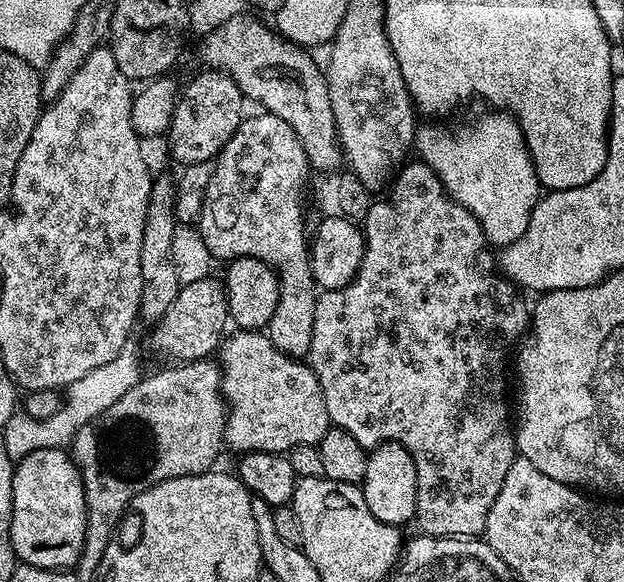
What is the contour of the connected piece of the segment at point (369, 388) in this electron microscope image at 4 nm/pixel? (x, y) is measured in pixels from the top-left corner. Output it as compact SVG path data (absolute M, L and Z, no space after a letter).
M415 160L415 163L404 165L402 169L395 175L393 185L390 187L391 198L383 198L372 201L367 217L362 219L361 229L365 235L367 247L363 253L363 260L359 265L359 272L348 286L343 286L340 290L323 290L316 297L315 311L313 312L313 340L311 341L311 353L309 355L309 365L314 370L317 380L321 384L321 392L325 396L325 408L329 412L329 420L332 427L337 430L349 432L349 436L353 436L353 440L363 442L365 436L363 434L383 434L379 436L393 436L394 441L401 443L406 450L413 456L415 467L417 468L417 476L419 477L419 487L417 488L417 508L415 509L415 518L424 535L432 538L475 538L482 535L487 528L487 517L489 516L489 508L493 508L493 500L497 500L497 492L501 492L501 484L505 484L505 476L509 476L509 468L515 462L517 451L515 448L515 435L513 433L512 423L507 422L507 382L503 379L503 373L507 370L507 357L511 354L511 349L515 346L515 341L519 337L526 335L529 330L529 302L522 298L520 287L514 282L500 276L498 273L486 274L483 270L474 270L475 261L479 258L479 253L485 247L485 235L481 224L475 219L470 212L461 204L457 204L443 189L443 181L439 179L438 174L433 172L433 168L427 165L422 160Z

